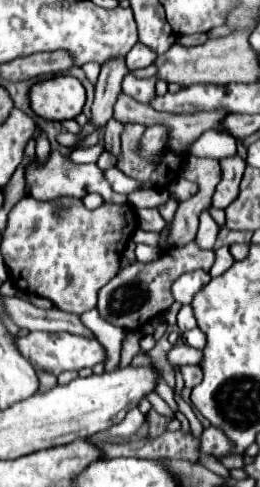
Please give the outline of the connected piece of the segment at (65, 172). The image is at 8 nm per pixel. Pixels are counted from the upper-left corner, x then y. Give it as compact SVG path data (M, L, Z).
M57 150L51 152L51 158L43 168L35 168L35 164L29 164L25 170L25 180L31 184L31 196L35 200L43 200L43 202L63 198L63 196L83 198L85 194L91 194L91 192L99 192L105 202L117 202L117 204L127 202L127 198L123 194L117 194L111 190L111 186L103 178L103 172L97 164L73 164L67 156L59 154Z

